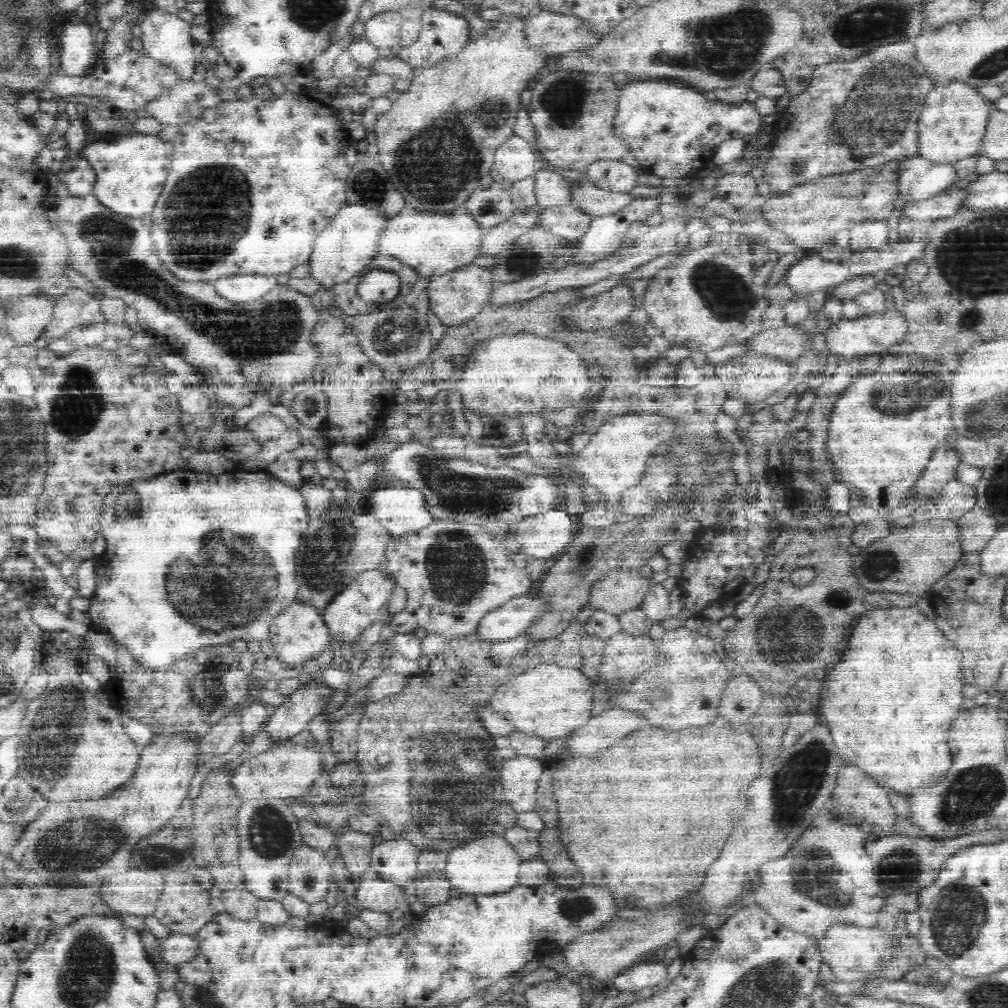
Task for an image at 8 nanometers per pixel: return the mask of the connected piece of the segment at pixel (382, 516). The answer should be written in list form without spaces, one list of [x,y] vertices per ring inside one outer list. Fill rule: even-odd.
[[[384,488],[377,490],[372,495],[372,513],[376,517],[378,524],[390,535],[392,541],[403,541],[411,534],[419,533],[426,529],[436,519],[430,509],[428,509],[428,498],[417,488]]]

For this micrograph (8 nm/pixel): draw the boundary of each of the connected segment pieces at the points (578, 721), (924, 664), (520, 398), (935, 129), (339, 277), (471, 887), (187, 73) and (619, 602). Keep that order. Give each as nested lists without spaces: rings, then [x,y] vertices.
[[[554,664],[532,666],[521,674],[511,676],[496,689],[491,698],[490,708],[513,722],[516,731],[532,732],[545,739],[567,738],[572,732],[582,728],[591,716],[592,704],[594,704],[592,687],[593,683],[580,669]]]
[[[896,608],[892,612],[876,610],[872,614],[864,614],[852,631],[848,652],[828,674],[828,690],[822,699],[820,712],[832,732],[840,762],[844,760],[844,766],[858,766],[876,785],[892,792],[908,794],[914,790],[932,788],[946,778],[952,766],[946,732],[964,702],[964,682],[960,653],[936,630],[935,623],[916,608]]]
[[[515,334],[494,337],[480,345],[470,356],[472,362],[468,364],[468,378],[464,374],[464,398],[468,398],[468,406],[480,406],[478,412],[484,412],[484,406],[496,406],[496,410],[500,410],[500,414],[508,414],[512,410],[540,410],[542,406],[544,408],[558,408],[558,404],[568,406],[568,402],[580,402],[580,398],[590,400],[591,394],[599,388],[596,383],[592,385],[592,378],[588,377],[588,362],[584,361],[584,358],[580,357],[571,346],[538,335]]]
[[[961,80],[936,85],[926,95],[919,116],[919,155],[934,162],[956,163],[960,158],[976,154],[984,138],[995,102],[987,100],[975,86]]]
[[[346,204],[332,216],[332,220],[324,226],[315,238],[313,253],[309,265],[311,276],[316,278],[324,287],[356,280],[360,273],[371,263],[372,256],[378,256],[381,238],[390,222],[390,216],[382,210],[374,210],[366,204]]]
[[[490,832],[450,851],[446,874],[448,874],[452,886],[456,886],[456,888],[462,886],[462,890],[470,892],[470,894],[505,893],[520,884],[522,862],[523,858],[509,841]]]
[[[152,7],[152,11],[144,16],[140,25],[143,31],[141,37],[143,49],[146,54],[173,68],[183,80],[190,80],[190,77],[194,74],[194,68],[201,60],[200,48],[194,44],[191,38],[191,24],[177,15],[171,15],[164,10]]]
[[[637,568],[611,570],[604,578],[601,578],[592,585],[589,591],[588,606],[592,610],[605,610],[614,616],[618,616],[627,610],[640,608],[649,584],[649,579],[643,577]]]

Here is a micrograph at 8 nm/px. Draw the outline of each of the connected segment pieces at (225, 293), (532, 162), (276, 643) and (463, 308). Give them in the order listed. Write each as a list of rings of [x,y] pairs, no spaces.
[[[236,274],[228,278],[218,278],[214,288],[220,298],[242,304],[262,298],[278,284],[277,275]]]
[[[515,133],[494,150],[493,165],[508,183],[540,170],[533,145]]]
[[[292,603],[292,606],[281,610],[280,614],[273,618],[267,638],[272,642],[273,659],[282,665],[283,670],[292,668],[301,671],[302,664],[318,658],[331,642],[331,634],[322,620],[322,615],[314,607],[300,603]]]
[[[474,263],[448,271],[440,276],[431,277],[427,291],[431,312],[436,314],[445,325],[460,324],[478,314],[490,303],[492,293],[498,286],[491,269]]]

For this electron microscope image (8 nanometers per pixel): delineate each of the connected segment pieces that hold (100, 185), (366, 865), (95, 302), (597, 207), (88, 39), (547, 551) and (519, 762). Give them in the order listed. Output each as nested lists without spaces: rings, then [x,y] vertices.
[[[133,131],[110,142],[92,142],[84,148],[82,156],[92,163],[98,173],[93,193],[100,202],[126,216],[142,218],[150,215],[164,188],[174,150],[173,141],[162,140],[158,133],[143,134]]]
[[[345,827],[338,832],[336,846],[352,879],[358,880],[370,869],[374,844],[373,835]]]
[[[72,289],[55,302],[52,320],[44,334],[35,340],[33,345],[42,349],[50,338],[62,336],[76,327],[98,323],[106,323],[106,316],[100,309],[100,299],[94,298],[82,289]]]
[[[589,180],[574,182],[572,191],[573,204],[595,216],[614,214],[636,200],[636,194],[632,196],[630,191],[616,192],[612,189],[598,188]]]
[[[63,25],[61,27],[61,56],[59,72],[71,77],[88,74],[92,67],[94,43],[90,28],[87,25]]]
[[[567,511],[538,514],[516,523],[512,533],[518,535],[524,554],[539,559],[558,558],[575,537],[575,519]]]
[[[518,755],[506,760],[500,770],[502,801],[516,812],[534,811],[538,779],[544,770],[542,759]]]

